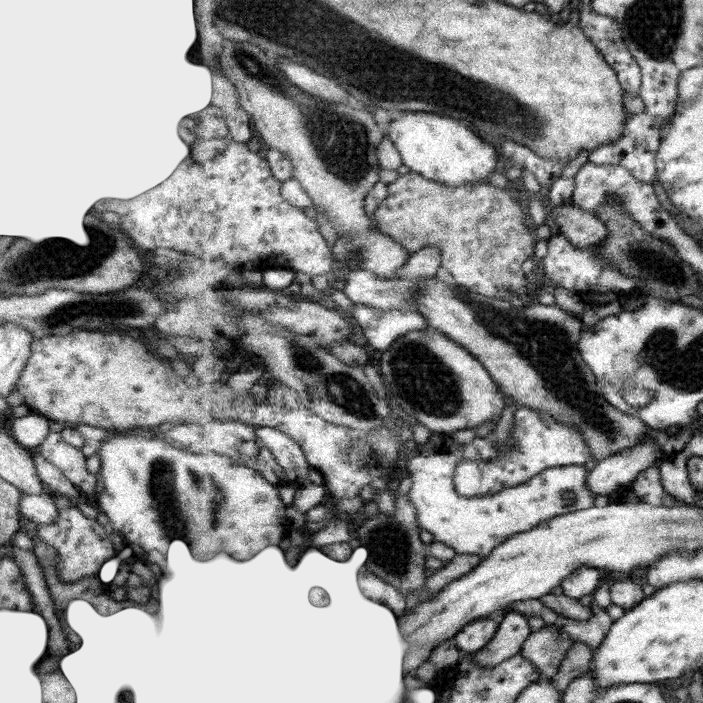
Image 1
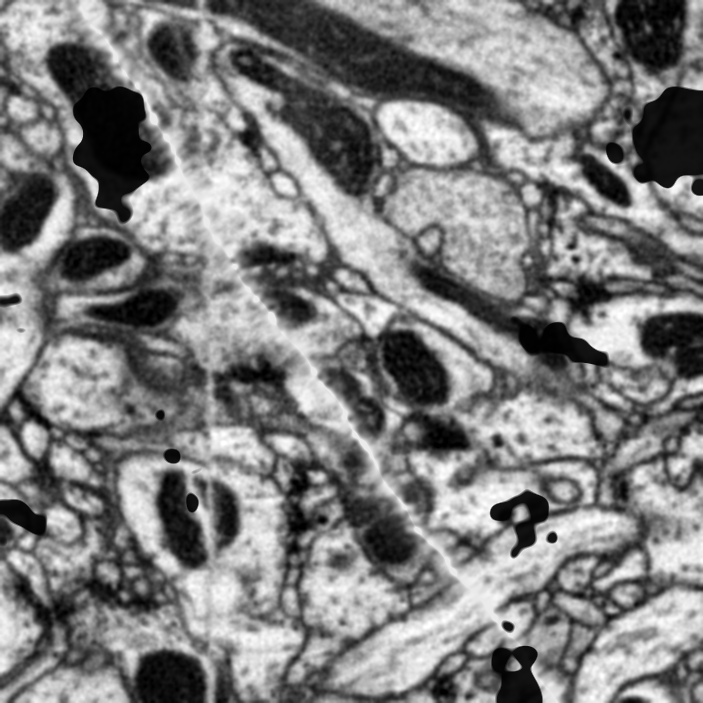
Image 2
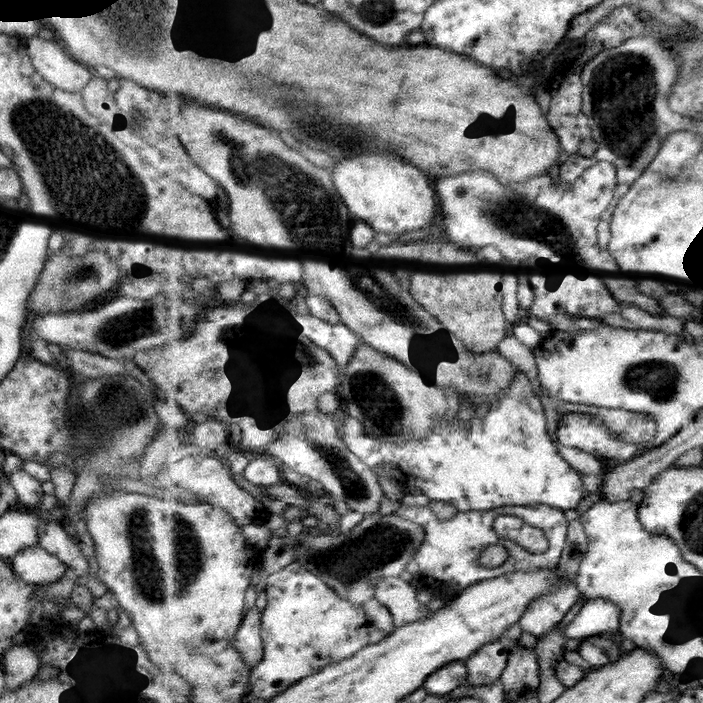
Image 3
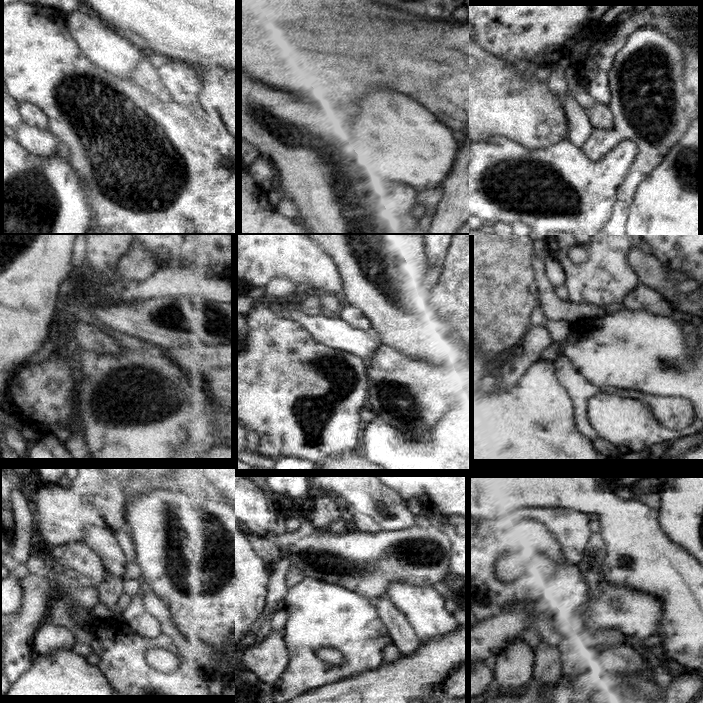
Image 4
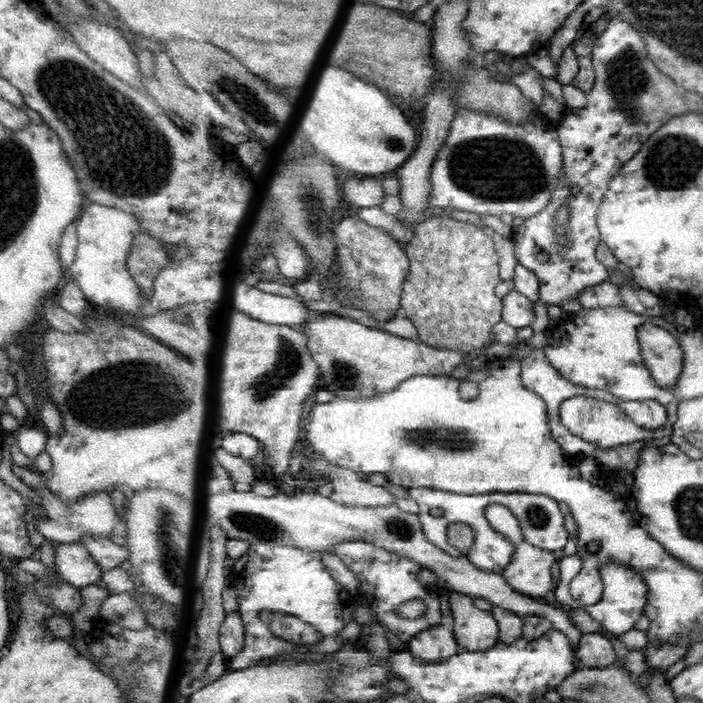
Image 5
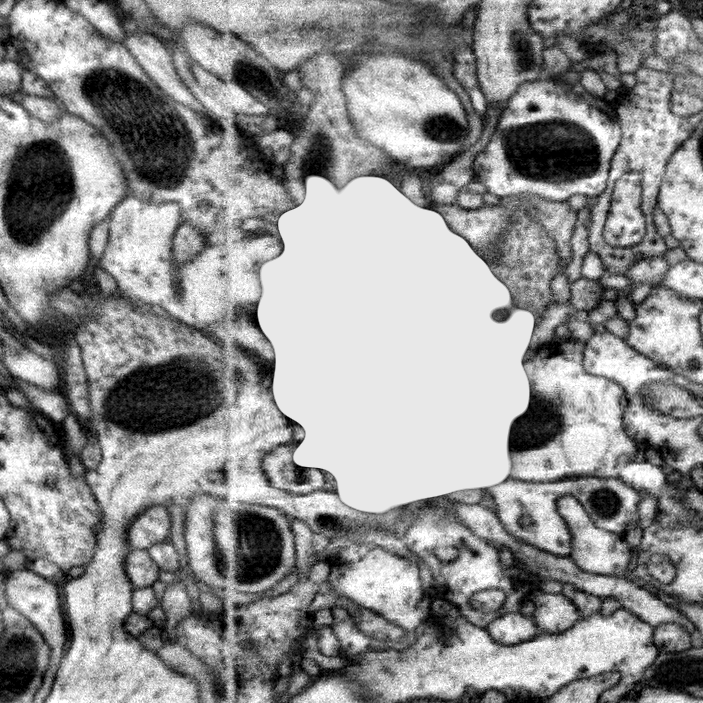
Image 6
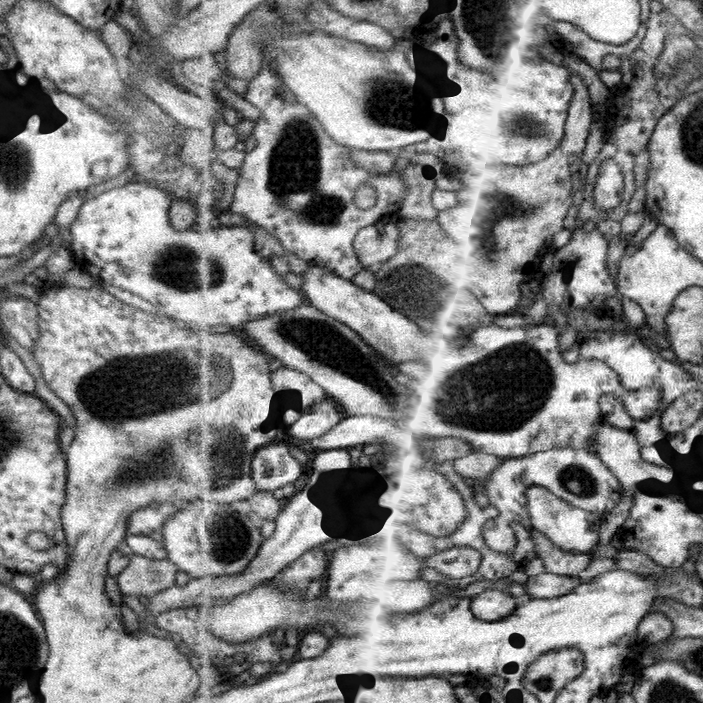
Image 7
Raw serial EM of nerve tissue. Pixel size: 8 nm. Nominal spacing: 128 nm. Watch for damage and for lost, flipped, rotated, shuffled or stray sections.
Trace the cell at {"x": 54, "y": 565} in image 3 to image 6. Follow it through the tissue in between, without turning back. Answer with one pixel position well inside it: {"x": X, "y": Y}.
{"x": 142, "y": 571}

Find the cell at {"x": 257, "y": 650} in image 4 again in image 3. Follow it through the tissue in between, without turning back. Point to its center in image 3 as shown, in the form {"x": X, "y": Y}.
{"x": 248, "y": 641}

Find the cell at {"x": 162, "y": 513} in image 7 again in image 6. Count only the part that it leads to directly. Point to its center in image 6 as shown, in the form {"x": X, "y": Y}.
{"x": 151, "y": 526}

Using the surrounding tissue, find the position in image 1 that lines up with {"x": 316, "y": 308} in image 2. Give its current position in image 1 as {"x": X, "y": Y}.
{"x": 320, "y": 314}

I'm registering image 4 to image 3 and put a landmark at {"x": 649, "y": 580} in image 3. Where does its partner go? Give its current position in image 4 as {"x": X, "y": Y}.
{"x": 668, "y": 585}

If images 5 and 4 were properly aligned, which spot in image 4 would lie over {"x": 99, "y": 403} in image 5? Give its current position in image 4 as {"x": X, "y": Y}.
{"x": 109, "y": 408}

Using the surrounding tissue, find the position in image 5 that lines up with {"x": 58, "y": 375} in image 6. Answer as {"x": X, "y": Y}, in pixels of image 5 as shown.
{"x": 12, "y": 372}

